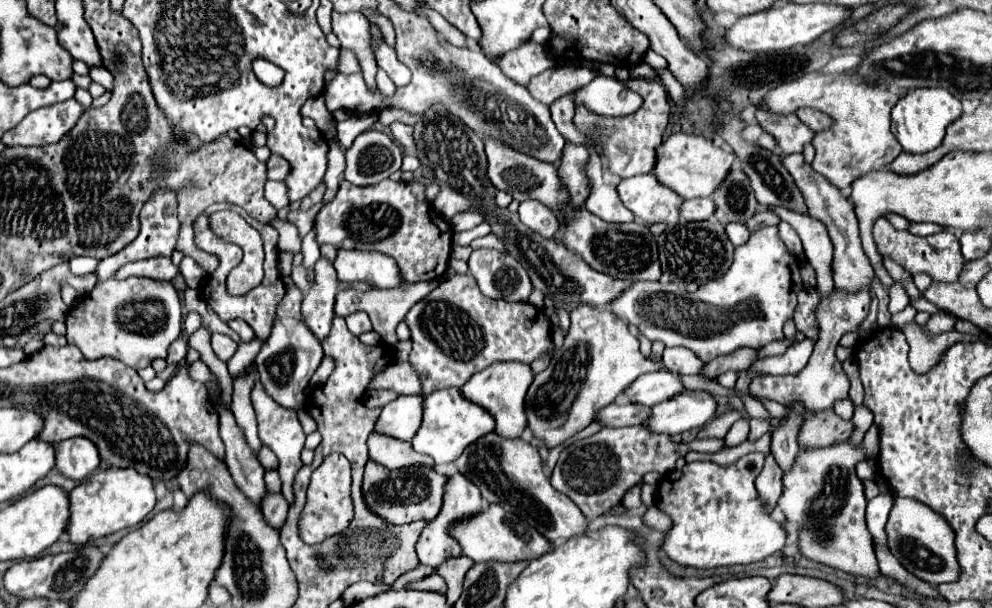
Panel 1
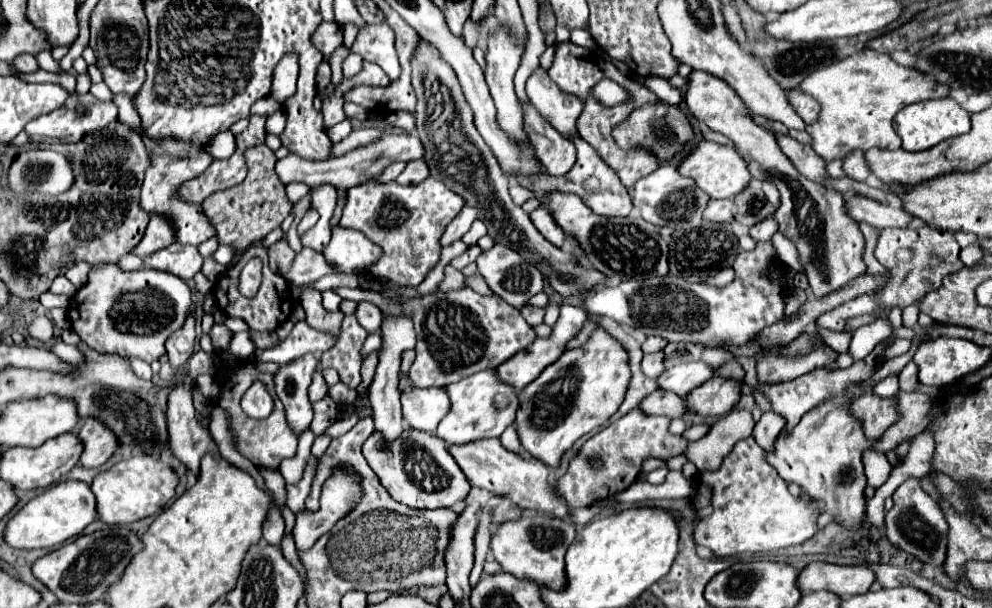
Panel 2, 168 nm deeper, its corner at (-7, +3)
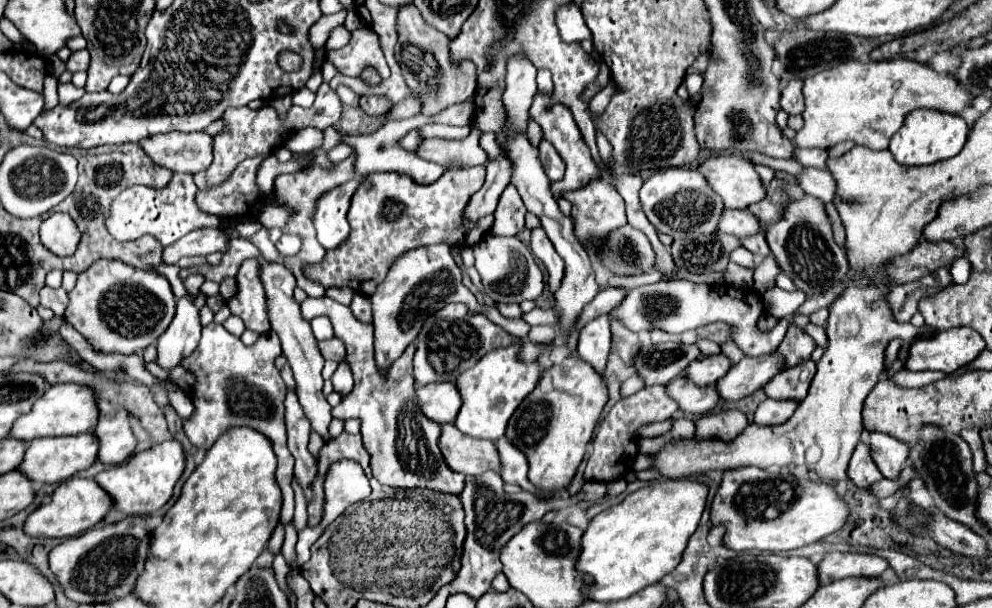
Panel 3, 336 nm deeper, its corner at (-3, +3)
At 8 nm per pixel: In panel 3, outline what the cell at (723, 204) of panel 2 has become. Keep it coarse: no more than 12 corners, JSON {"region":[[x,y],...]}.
{"region":[[726,209],[718,229],[738,239],[762,233],[750,211]]}

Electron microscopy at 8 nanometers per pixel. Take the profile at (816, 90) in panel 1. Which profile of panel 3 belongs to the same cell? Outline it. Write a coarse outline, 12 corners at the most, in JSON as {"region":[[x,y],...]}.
{"region":[[846,61],[804,81],[798,147],[888,149],[914,109],[972,95],[916,61]]}

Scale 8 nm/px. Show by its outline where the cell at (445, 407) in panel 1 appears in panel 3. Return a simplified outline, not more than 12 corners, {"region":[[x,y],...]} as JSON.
{"region":[[522,339],[458,377],[454,425],[498,441],[540,381]]}

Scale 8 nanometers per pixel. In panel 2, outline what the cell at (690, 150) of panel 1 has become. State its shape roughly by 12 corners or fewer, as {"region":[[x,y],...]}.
{"region":[[698,141],[678,171],[712,199],[752,181],[732,145]]}

